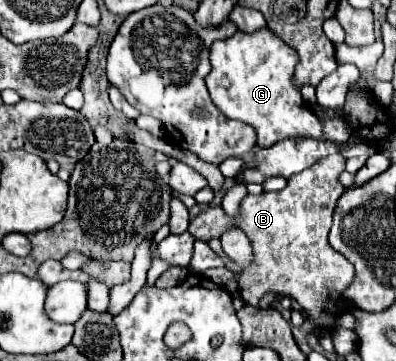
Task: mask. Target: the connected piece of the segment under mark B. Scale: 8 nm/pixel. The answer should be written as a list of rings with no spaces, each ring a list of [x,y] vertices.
[[[330,155],[308,167],[306,171],[292,175],[288,185],[276,193],[246,195],[240,205],[240,217],[228,219],[222,207],[208,207],[188,227],[196,239],[220,237],[230,225],[240,227],[254,249],[254,265],[240,277],[240,297],[258,307],[264,293],[274,291],[278,295],[294,297],[314,325],[332,325],[342,313],[340,295],[354,279],[354,267],[334,251],[328,243],[328,231],[332,225],[332,211],[346,187],[340,183],[346,159],[342,155]]]

